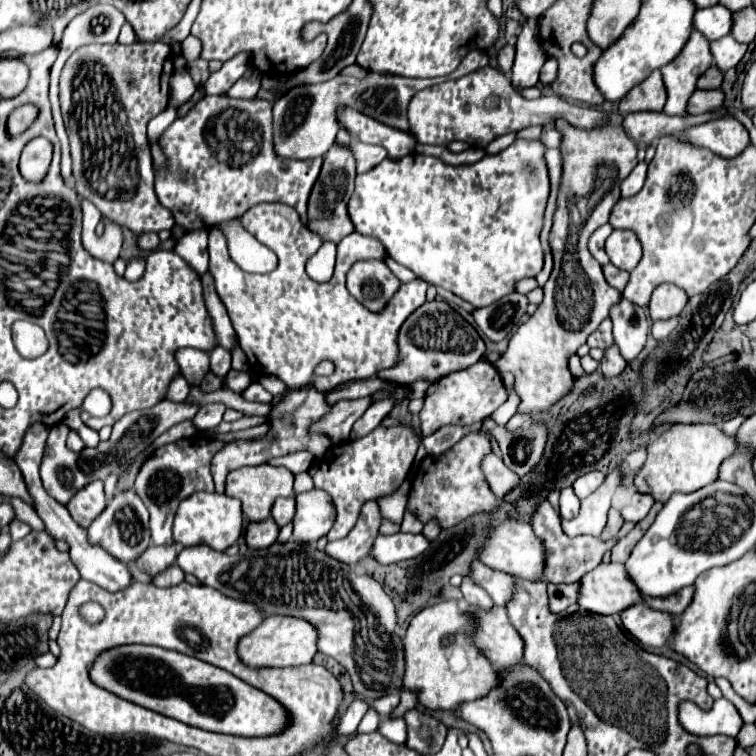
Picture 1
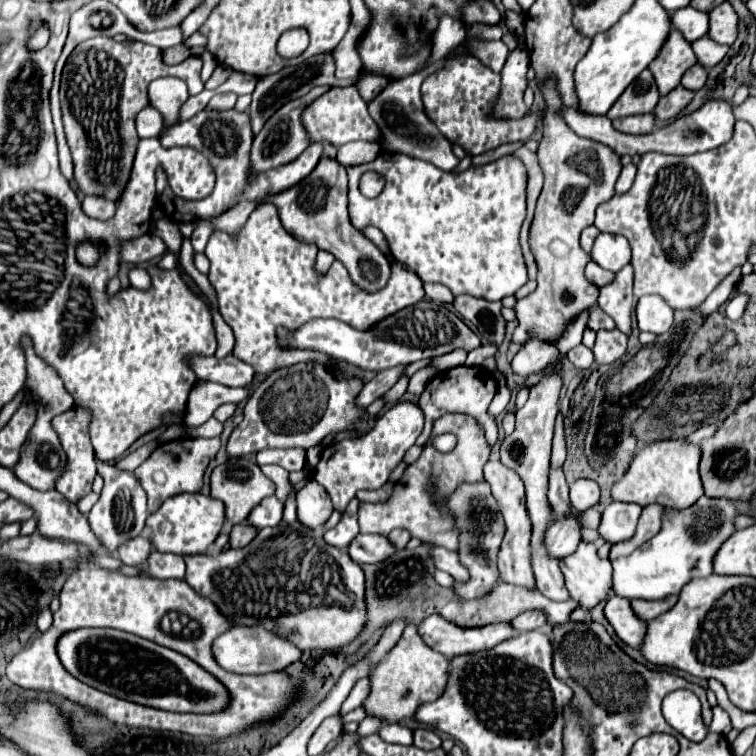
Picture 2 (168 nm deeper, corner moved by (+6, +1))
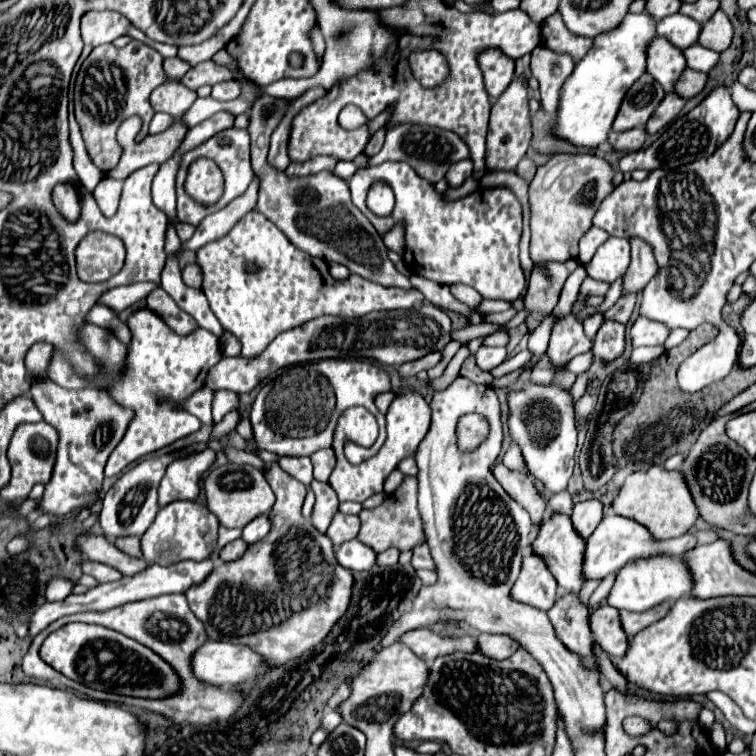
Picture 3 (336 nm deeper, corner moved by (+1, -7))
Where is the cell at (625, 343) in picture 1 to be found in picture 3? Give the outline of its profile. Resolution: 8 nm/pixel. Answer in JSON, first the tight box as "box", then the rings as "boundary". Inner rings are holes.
{"box":[623,240,657,294],"boundary":[[[631,240],[631,264],[623,276],[623,294],[639,294],[655,276],[657,262],[643,240]]]}

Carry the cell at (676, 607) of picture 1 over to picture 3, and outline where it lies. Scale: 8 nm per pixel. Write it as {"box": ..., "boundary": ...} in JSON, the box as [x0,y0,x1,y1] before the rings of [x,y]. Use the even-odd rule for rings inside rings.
{"box":[621,602,671,636],"boundary":[[[663,602],[659,604],[657,608],[651,608],[651,610],[645,610],[645,612],[621,612],[621,624],[623,624],[623,630],[629,634],[629,636],[635,636],[637,632],[641,632],[643,628],[659,622],[667,612],[671,610],[671,602]]]}

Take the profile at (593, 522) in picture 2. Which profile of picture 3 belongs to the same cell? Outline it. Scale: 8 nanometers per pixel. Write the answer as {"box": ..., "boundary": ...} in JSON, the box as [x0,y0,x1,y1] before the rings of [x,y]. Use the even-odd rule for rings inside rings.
{"box":[549,492,573,516],"boundary":[[[569,492],[553,494],[553,496],[549,498],[549,508],[551,508],[553,512],[559,512],[559,514],[567,514],[567,516],[571,516],[571,508],[573,508],[573,504],[569,502]]]}

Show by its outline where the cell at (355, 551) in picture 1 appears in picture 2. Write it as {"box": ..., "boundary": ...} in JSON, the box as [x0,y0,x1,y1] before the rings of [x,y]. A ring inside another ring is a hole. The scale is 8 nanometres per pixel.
{"box":[324,498,360,548],"boundary":[[[356,498],[350,500],[350,504],[344,510],[344,516],[340,518],[340,522],[334,528],[324,532],[324,540],[328,544],[332,544],[336,548],[346,548],[346,544],[350,544],[350,540],[354,536],[358,536],[358,532],[360,532],[358,530],[358,504],[360,502]]]}

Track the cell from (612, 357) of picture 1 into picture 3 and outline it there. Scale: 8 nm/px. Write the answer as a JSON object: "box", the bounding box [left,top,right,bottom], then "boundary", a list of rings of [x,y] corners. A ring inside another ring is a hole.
{"box":[593,322,625,362],"boundary":[[[603,322],[593,340],[595,358],[601,362],[613,362],[625,352],[625,326],[619,322]]]}

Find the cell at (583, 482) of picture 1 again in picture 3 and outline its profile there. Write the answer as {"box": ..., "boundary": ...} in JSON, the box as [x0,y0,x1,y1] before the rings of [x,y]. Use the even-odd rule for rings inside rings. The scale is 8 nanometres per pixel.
{"box":[571,498,603,538],"boundary":[[[591,498],[591,500],[585,500],[585,502],[575,504],[571,522],[573,522],[575,530],[583,538],[589,538],[593,534],[593,530],[599,526],[601,520],[603,520],[603,504],[599,500]]]}

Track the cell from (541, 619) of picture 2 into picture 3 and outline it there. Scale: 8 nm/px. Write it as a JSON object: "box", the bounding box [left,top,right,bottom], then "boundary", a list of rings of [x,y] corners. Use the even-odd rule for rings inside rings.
{"box":[479,634,519,660],"boundary":[[[481,634],[479,638],[479,650],[491,658],[503,660],[507,656],[511,656],[519,644],[515,640],[511,640],[511,636],[495,636],[495,634]]]}

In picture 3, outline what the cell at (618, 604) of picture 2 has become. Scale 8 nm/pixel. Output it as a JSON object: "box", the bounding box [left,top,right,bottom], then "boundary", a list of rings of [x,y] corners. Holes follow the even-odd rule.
{"box":[589,606,629,660],"boundary":[[[599,606],[591,612],[589,618],[591,632],[595,634],[597,644],[607,652],[609,658],[619,660],[629,648],[629,636],[619,624],[619,610],[611,606]]]}

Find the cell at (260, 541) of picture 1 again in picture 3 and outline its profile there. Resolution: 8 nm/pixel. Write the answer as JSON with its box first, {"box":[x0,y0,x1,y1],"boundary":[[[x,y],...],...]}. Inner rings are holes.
{"box":[219,538,247,562],"boundary":[[[239,538],[239,540],[233,540],[233,542],[229,542],[221,552],[219,552],[219,556],[221,556],[221,560],[223,562],[227,562],[227,560],[237,560],[239,556],[243,556],[243,552],[247,550],[247,544]]]}

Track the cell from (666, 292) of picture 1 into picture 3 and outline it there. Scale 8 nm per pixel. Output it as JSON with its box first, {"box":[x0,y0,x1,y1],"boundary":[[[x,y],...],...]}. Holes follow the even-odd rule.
{"box":[631,316,669,346],"boundary":[[[639,316],[631,328],[633,346],[657,346],[665,344],[669,338],[667,324],[659,324],[657,320],[647,320],[647,316]]]}

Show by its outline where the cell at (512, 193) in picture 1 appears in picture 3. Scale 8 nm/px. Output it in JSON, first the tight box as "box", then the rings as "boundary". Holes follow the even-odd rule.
{"box":[349,162,527,302],"boundary":[[[403,162],[361,168],[349,178],[349,188],[353,204],[371,220],[379,234],[387,233],[399,222],[403,224],[403,262],[407,268],[411,268],[413,274],[443,286],[467,284],[483,298],[501,298],[513,302],[523,294],[527,284],[519,266],[523,210],[517,196],[509,188],[479,188],[465,198],[447,200],[435,190],[431,182],[417,176],[415,170]],[[375,180],[385,180],[391,188],[395,188],[397,202],[391,216],[375,216],[365,204],[367,188]]]}

